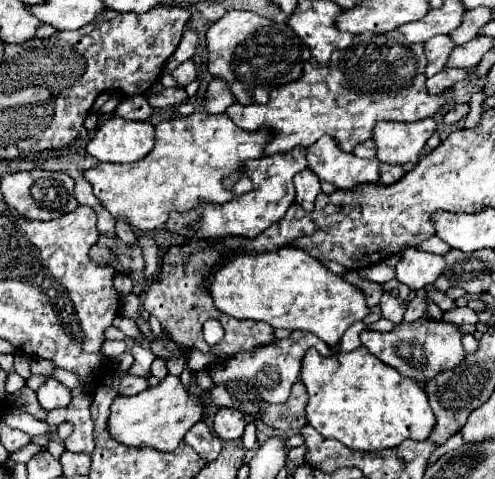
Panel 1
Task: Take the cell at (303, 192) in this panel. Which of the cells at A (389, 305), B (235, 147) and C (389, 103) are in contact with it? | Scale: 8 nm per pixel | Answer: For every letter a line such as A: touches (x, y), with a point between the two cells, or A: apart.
A: apart
B: apart
C: apart

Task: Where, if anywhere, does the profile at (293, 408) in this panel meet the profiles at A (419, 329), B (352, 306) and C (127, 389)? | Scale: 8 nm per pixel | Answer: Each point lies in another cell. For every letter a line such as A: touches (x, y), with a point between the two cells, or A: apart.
A: apart
B: apart
C: apart

